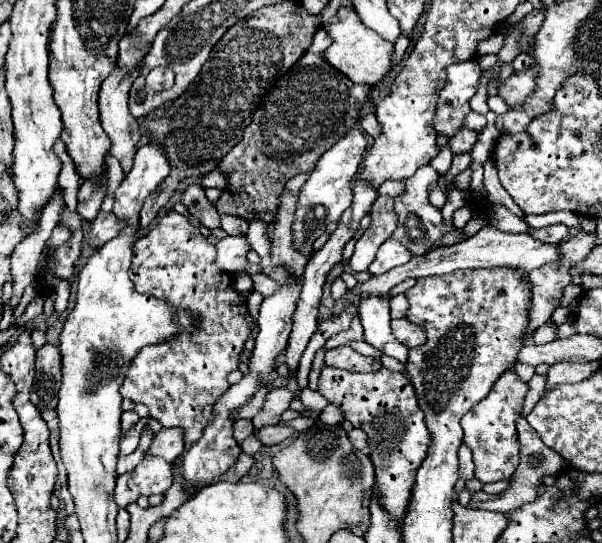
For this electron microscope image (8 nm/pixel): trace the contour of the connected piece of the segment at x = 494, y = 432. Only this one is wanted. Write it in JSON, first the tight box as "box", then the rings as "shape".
{"box":[461,370,529,484],"shape":[[[507,370],[493,386],[493,390],[483,398],[473,410],[469,410],[461,418],[461,426],[465,432],[465,444],[473,452],[475,462],[475,478],[483,484],[505,480],[513,474],[517,468],[517,454],[519,454],[519,442],[517,442],[517,430],[515,420],[523,410],[525,396],[529,392],[529,384],[521,382],[517,372]]]}

